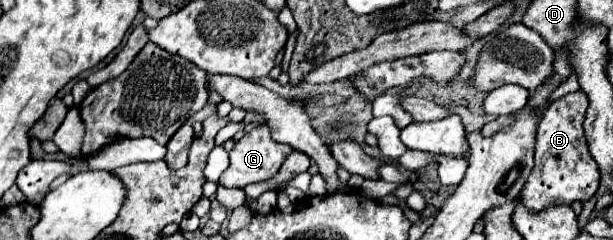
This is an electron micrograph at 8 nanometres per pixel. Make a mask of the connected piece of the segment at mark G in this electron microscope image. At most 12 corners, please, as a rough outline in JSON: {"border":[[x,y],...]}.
{"border":[[265,125],[245,133],[229,153],[223,187],[271,179],[291,153]]}

